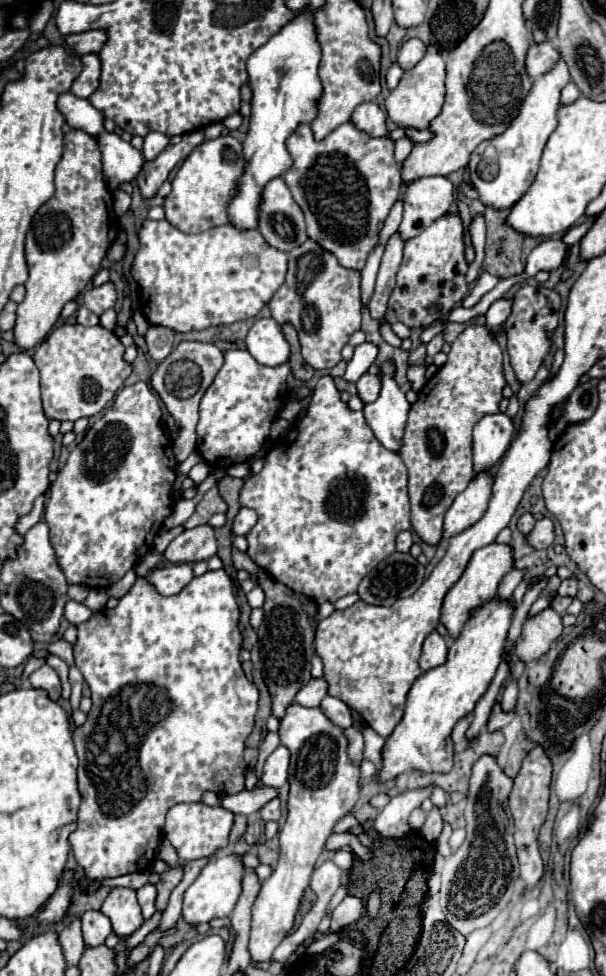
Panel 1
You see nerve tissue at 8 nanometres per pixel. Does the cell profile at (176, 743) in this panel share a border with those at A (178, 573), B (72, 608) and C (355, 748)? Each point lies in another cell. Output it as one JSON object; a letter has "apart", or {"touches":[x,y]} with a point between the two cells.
{"A":{"touches":[164,594]},"B":{"touches":[85,620]},"C":"apart"}

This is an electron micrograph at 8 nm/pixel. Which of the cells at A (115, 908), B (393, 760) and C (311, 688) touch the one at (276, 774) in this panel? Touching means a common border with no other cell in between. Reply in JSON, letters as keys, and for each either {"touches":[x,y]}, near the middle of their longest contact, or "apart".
{"A":"apart","B":"apart","C":"apart"}

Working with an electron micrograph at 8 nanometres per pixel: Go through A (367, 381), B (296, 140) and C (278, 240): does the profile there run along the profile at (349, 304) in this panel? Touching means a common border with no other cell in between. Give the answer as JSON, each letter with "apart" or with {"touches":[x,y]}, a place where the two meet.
{"A":"apart","B":{"touches":[333,255]},"C":{"touches":[298,246]}}

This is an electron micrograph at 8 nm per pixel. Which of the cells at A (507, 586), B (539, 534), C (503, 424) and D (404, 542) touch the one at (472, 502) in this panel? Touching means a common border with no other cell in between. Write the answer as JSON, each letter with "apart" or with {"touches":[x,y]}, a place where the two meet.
{"A":"apart","B":"apart","C":{"touches":[484,470]},"D":"apart"}

